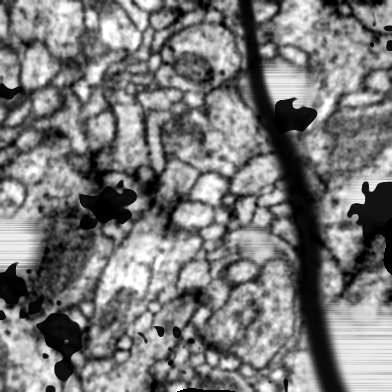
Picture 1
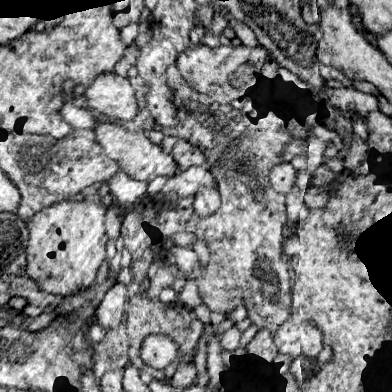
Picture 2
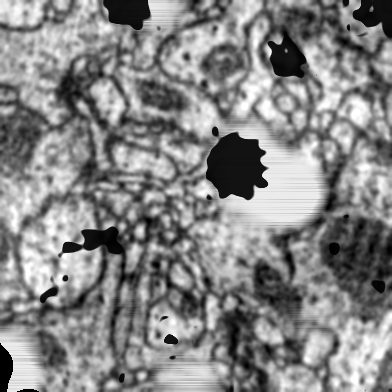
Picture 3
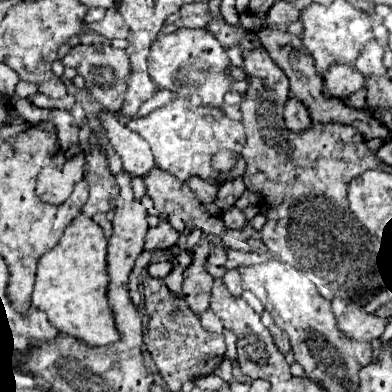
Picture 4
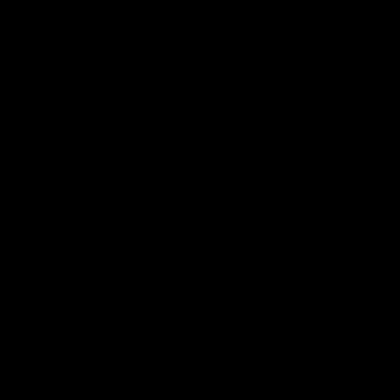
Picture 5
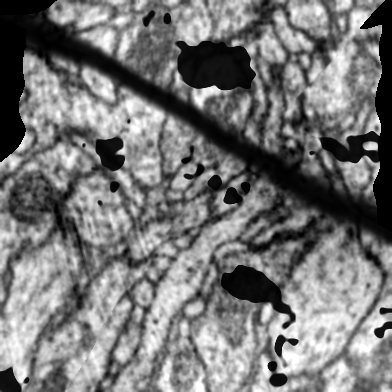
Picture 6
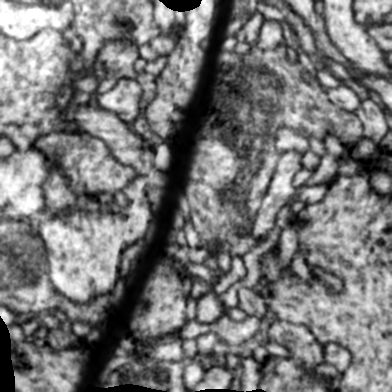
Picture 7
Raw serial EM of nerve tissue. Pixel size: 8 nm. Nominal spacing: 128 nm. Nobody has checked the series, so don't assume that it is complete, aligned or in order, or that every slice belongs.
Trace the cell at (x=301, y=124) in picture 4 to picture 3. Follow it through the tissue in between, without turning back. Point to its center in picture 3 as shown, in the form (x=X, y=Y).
(x=305, y=153)

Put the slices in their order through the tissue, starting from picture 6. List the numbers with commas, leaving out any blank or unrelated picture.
6, 4, 1, 3, 2, 7

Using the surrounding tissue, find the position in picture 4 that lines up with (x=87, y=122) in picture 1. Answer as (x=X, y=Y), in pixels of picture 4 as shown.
(x=306, y=119)

